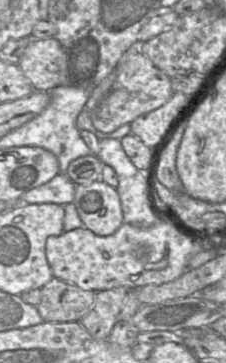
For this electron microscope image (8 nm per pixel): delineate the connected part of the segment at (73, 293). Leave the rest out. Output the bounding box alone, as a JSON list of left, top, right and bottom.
[36,278,96,322]

